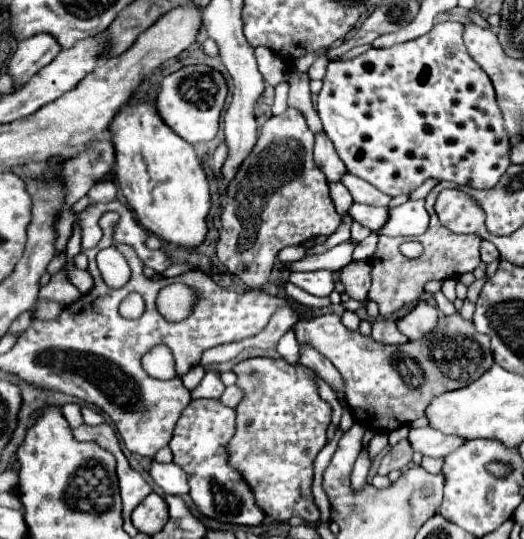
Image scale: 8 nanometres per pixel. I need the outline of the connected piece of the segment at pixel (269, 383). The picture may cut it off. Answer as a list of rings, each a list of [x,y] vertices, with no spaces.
[[[249,357],[231,369],[237,375],[235,385],[243,391],[241,403],[235,407],[237,411],[237,433],[227,443],[227,455],[231,467],[235,467],[243,479],[249,483],[249,489],[255,493],[257,505],[265,511],[265,515],[273,519],[291,519],[301,517],[307,523],[317,523],[319,509],[315,507],[311,495],[313,481],[313,461],[317,453],[327,443],[327,427],[331,423],[331,405],[321,399],[319,387],[315,383],[317,373],[303,365],[291,365],[285,359],[271,357]]]

